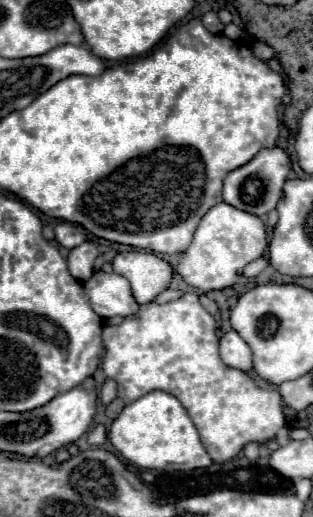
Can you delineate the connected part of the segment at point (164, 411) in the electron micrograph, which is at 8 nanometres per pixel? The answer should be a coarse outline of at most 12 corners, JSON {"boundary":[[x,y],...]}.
{"boundary":[[164,390],[124,406],[110,442],[142,470],[212,464]]}

